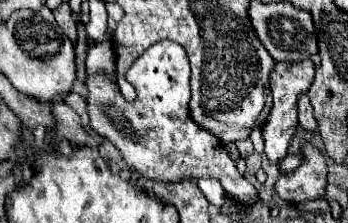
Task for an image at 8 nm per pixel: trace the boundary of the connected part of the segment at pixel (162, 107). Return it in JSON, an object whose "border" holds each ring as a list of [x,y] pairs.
{"border":[[[157,41],[153,43],[129,69],[129,83],[137,89],[137,99],[133,103],[127,103],[117,87],[115,75],[87,75],[87,113],[89,113],[89,125],[95,133],[111,141],[119,153],[123,155],[123,161],[133,167],[139,175],[159,181],[159,183],[179,183],[181,179],[201,179],[201,177],[213,177],[219,179],[227,193],[231,193],[235,199],[243,201],[245,205],[253,205],[259,201],[255,187],[237,171],[235,161],[225,151],[225,145],[207,129],[199,127],[191,115],[189,115],[189,59],[185,49],[175,41]]]}

